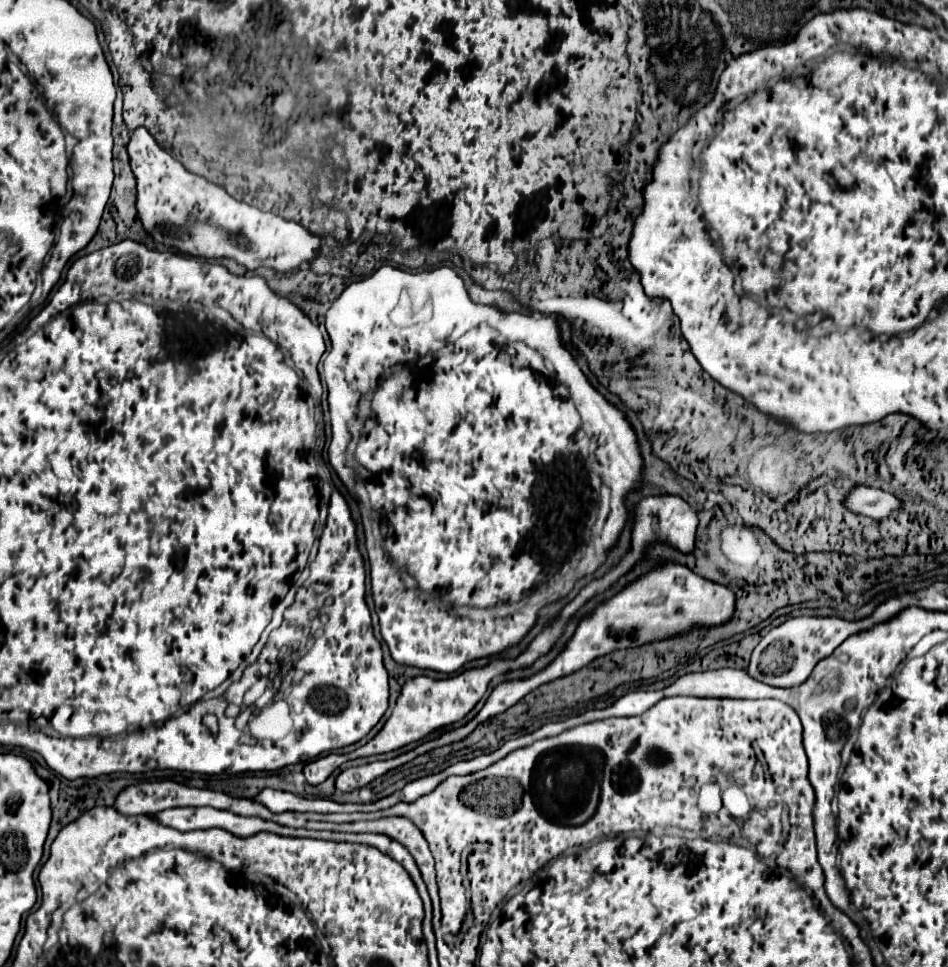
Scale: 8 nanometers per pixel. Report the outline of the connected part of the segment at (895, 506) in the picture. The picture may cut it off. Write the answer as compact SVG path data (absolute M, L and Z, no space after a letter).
M866 484L854 486L844 496L844 508L846 510L850 510L852 514L868 516L872 520L884 520L892 512L902 510L902 506L904 506L904 502L900 498L896 498L894 494L890 494L882 488L866 486Z

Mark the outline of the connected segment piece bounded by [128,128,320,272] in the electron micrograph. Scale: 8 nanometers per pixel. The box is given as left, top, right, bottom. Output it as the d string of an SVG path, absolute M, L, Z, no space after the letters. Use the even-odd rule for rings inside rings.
M146 128L132 132L128 154L138 188L138 218L152 238L164 246L204 258L234 258L236 262L246 264L248 270L270 266L278 272L304 266L320 248L320 238L300 224L244 204L232 198L222 186L188 172L156 144Z

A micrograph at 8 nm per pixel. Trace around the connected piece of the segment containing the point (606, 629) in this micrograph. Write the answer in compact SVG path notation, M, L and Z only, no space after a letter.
M662 562L660 566L652 568L650 572L642 574L640 578L636 578L634 582L630 582L626 588L622 588L618 594L614 594L612 598L600 602L590 614L586 614L580 624L576 626L572 638L566 642L564 650L540 672L522 678L522 680L506 680L500 682L498 686L494 686L494 690L490 692L490 696L486 698L482 710L464 726L458 728L450 728L446 732L442 732L438 738L426 740L422 744L418 744L414 750L404 752L396 758L388 758L388 760L378 760L378 762L370 762L364 766L356 766L356 768L346 768L344 772L338 774L336 778L336 788L342 792L352 792L358 790L366 784L370 784L374 778L386 774L388 770L402 766L406 762L410 762L412 758L416 758L418 754L424 754L432 748L444 746L444 744L452 744L462 740L464 736L468 736L480 722L508 710L510 706L514 706L522 696L526 696L528 692L532 692L534 688L538 688L540 684L546 684L554 678L560 676L568 676L576 670L580 670L582 666L586 666L588 662L592 662L598 656L604 656L616 648L630 648L630 646L640 646L644 642L652 642L652 640L662 640L662 638L672 638L674 634L686 632L694 626L718 626L724 624L732 618L734 612L734 592L728 590L726 586L708 582L700 576L694 576L692 572L680 572L684 566L676 564L676 562Z

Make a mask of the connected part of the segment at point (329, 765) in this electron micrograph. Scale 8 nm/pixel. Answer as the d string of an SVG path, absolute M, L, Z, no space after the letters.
M328 754L318 760L312 760L304 766L304 776L308 784L322 784L346 758L342 754Z

